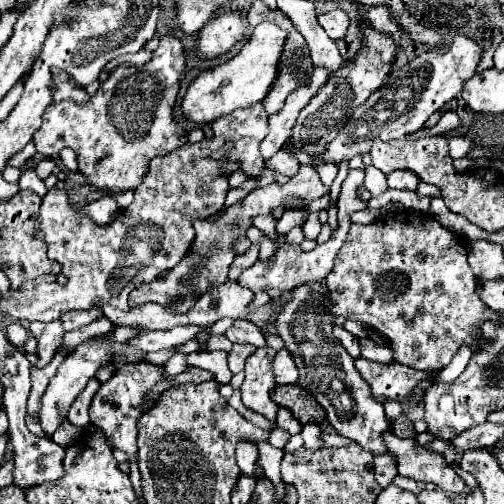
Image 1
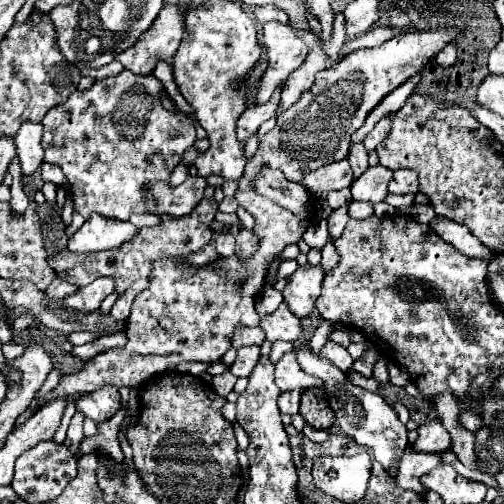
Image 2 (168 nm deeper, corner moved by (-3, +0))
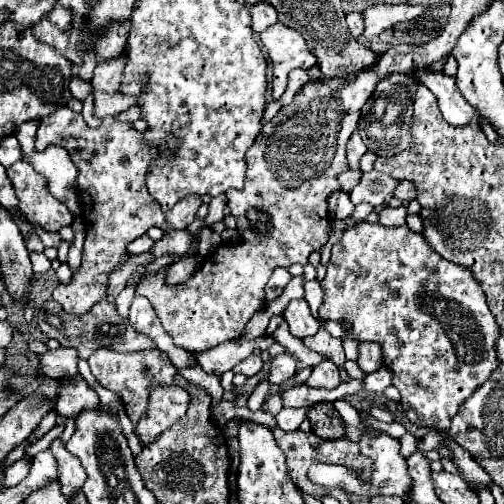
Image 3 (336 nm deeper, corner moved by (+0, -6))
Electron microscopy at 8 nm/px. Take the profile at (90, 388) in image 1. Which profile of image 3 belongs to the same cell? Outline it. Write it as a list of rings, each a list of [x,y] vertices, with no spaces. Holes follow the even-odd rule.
[[[55,438],[49,448],[59,464],[59,482],[63,486],[63,494],[67,494],[67,502],[71,502],[71,498],[75,498],[75,494],[81,490],[87,474],[81,468],[81,462],[67,452],[65,444],[59,438]]]

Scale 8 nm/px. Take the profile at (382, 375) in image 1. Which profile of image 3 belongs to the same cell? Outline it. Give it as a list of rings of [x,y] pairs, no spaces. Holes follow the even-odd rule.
[[[361,342],[359,344],[359,358],[357,358],[359,368],[365,374],[371,374],[375,370],[379,370],[383,366],[383,358],[381,358],[381,350],[379,344],[375,342]]]

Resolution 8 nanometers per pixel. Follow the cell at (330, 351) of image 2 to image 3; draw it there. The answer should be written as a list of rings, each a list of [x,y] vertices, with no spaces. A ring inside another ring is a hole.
[[[331,360],[321,362],[319,366],[313,368],[313,372],[311,372],[311,376],[307,378],[305,384],[311,386],[311,388],[333,390],[333,388],[339,386],[339,370],[337,370],[337,366]]]

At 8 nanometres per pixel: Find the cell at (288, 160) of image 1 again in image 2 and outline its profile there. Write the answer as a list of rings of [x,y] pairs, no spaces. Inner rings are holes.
[[[348,160],[332,162],[322,168],[316,168],[314,172],[306,172],[302,178],[302,184],[308,186],[310,194],[316,198],[326,198],[330,190],[340,190],[352,184],[352,170]]]

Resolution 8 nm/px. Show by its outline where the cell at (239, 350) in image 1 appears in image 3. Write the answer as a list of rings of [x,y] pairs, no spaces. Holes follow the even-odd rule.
[[[251,354],[249,358],[241,360],[241,362],[233,368],[233,372],[241,372],[241,374],[245,374],[245,376],[255,376],[261,368],[263,368],[263,360],[261,360],[259,356]]]

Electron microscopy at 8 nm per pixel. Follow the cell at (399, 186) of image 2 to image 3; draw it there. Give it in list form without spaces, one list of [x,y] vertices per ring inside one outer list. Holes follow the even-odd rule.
[[[403,180],[403,182],[399,182],[399,186],[397,186],[397,190],[395,190],[393,196],[399,198],[399,200],[415,200],[417,190],[415,190],[415,186],[411,182]]]

